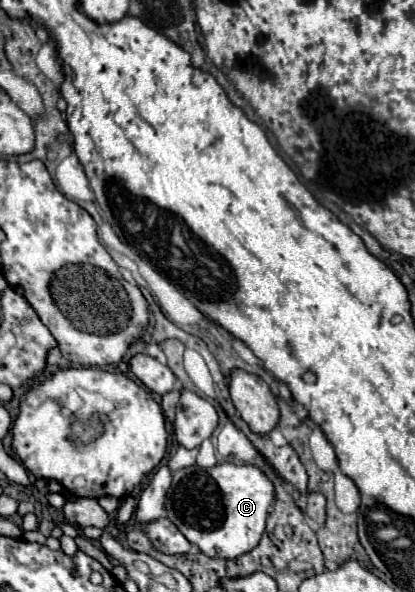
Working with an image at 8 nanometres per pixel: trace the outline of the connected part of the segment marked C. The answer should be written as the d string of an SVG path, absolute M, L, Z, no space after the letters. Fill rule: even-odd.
M222 463L212 469L192 465L174 473L166 499L166 517L208 557L236 559L260 543L274 499L272 481L256 465Z

